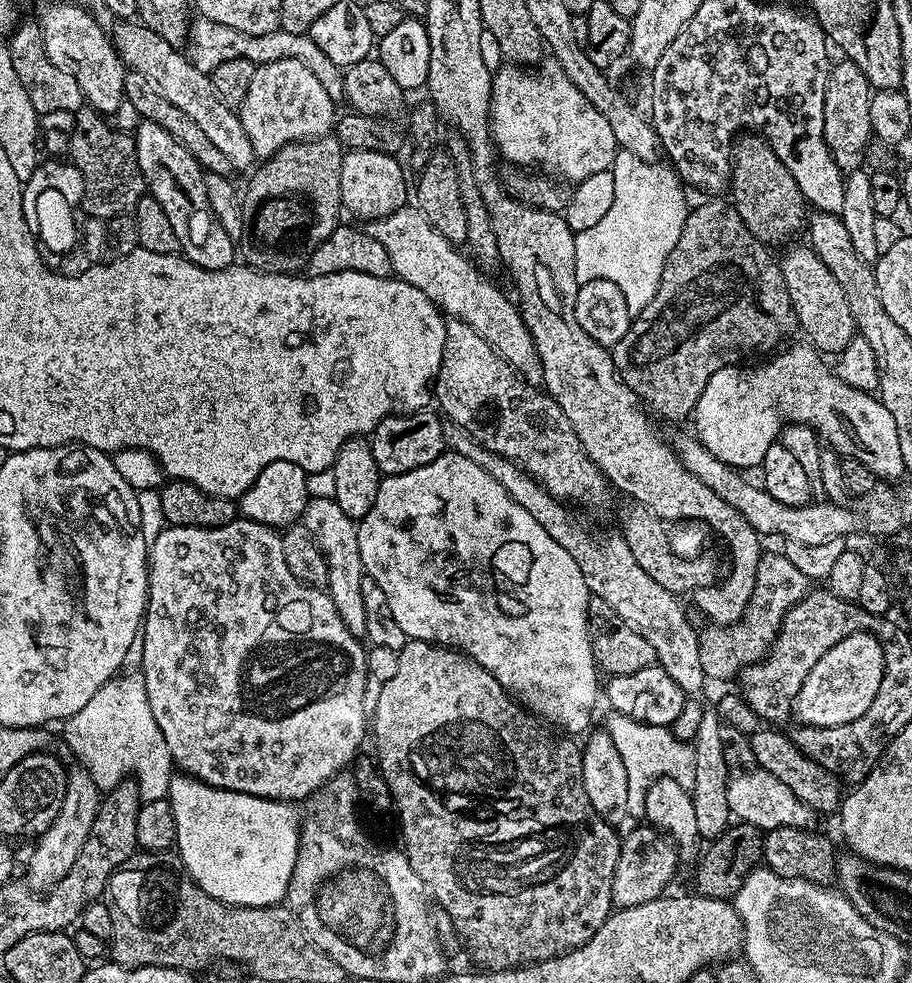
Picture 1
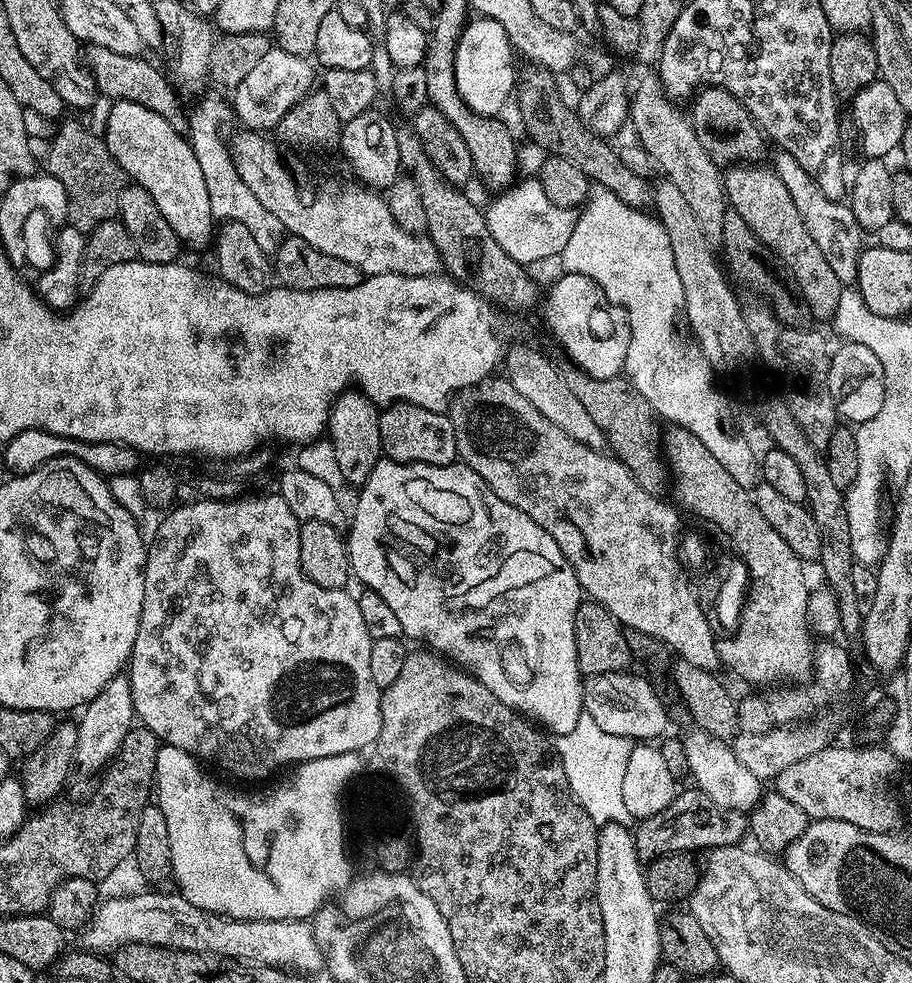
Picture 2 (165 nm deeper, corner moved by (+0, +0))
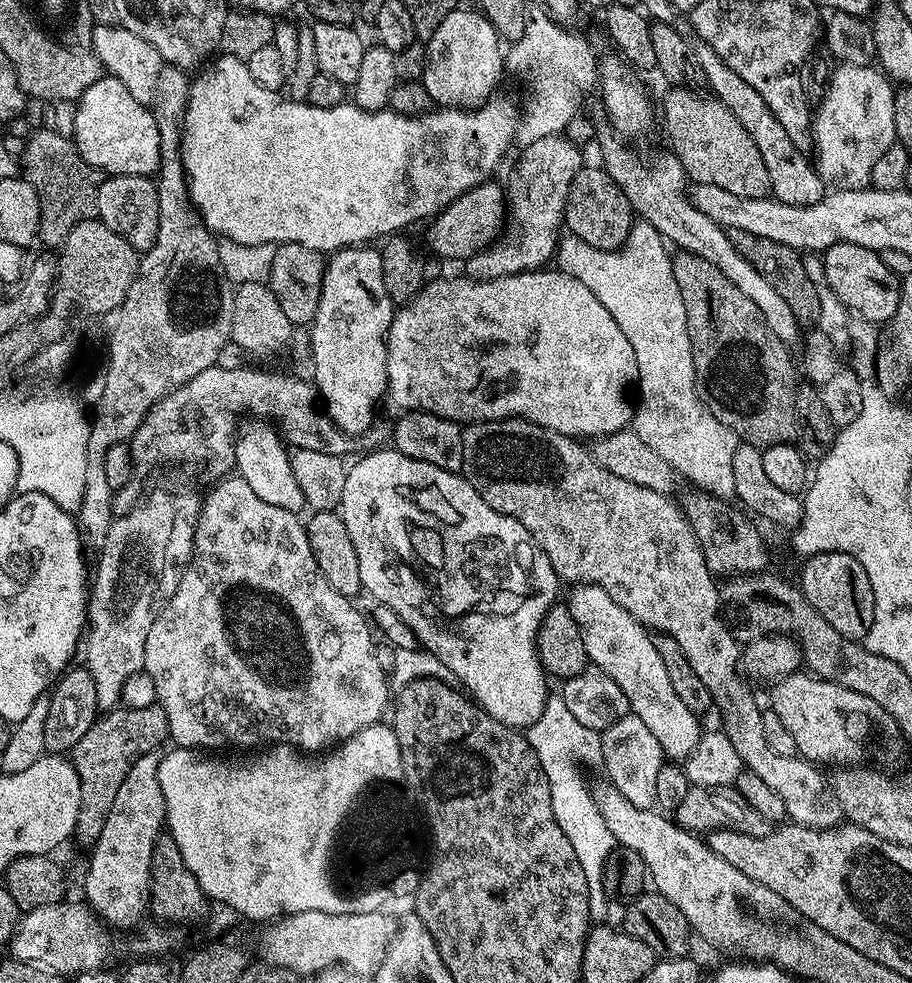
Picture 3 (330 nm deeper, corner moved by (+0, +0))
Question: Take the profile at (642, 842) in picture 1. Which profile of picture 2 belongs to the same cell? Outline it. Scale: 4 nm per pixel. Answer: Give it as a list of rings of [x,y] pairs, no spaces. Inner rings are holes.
[[[688,786],[688,789],[677,791],[675,798],[670,802],[670,806],[666,806],[666,810],[658,810],[658,814],[643,817],[639,821],[640,824],[634,828],[636,838],[636,849],[640,855],[641,861],[651,862],[659,856],[671,856],[673,854],[692,854],[695,848],[704,848],[703,850],[711,850],[714,848],[731,848],[741,843],[743,836],[749,835],[748,816],[739,808],[723,808],[718,806],[718,802],[714,802],[714,798],[710,798],[706,794],[702,794],[699,788]]]

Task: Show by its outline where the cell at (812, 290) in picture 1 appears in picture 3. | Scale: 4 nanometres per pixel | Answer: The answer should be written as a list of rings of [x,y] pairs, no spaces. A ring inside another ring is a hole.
[[[672,86],[664,96],[664,128],[668,131],[667,147],[682,162],[684,175],[695,183],[712,183],[723,190],[744,196],[767,197],[772,191],[766,162],[754,146],[754,138],[742,127],[742,122],[711,94],[699,96],[688,86]]]

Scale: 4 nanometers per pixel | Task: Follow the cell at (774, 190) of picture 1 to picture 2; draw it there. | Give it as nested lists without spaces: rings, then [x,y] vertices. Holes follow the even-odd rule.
[[[705,86],[691,97],[691,104],[690,119],[694,133],[715,164],[735,166],[741,162],[760,162],[765,159],[766,137],[760,125],[746,110],[746,106],[742,106],[742,102],[734,98],[734,94],[721,88]]]

